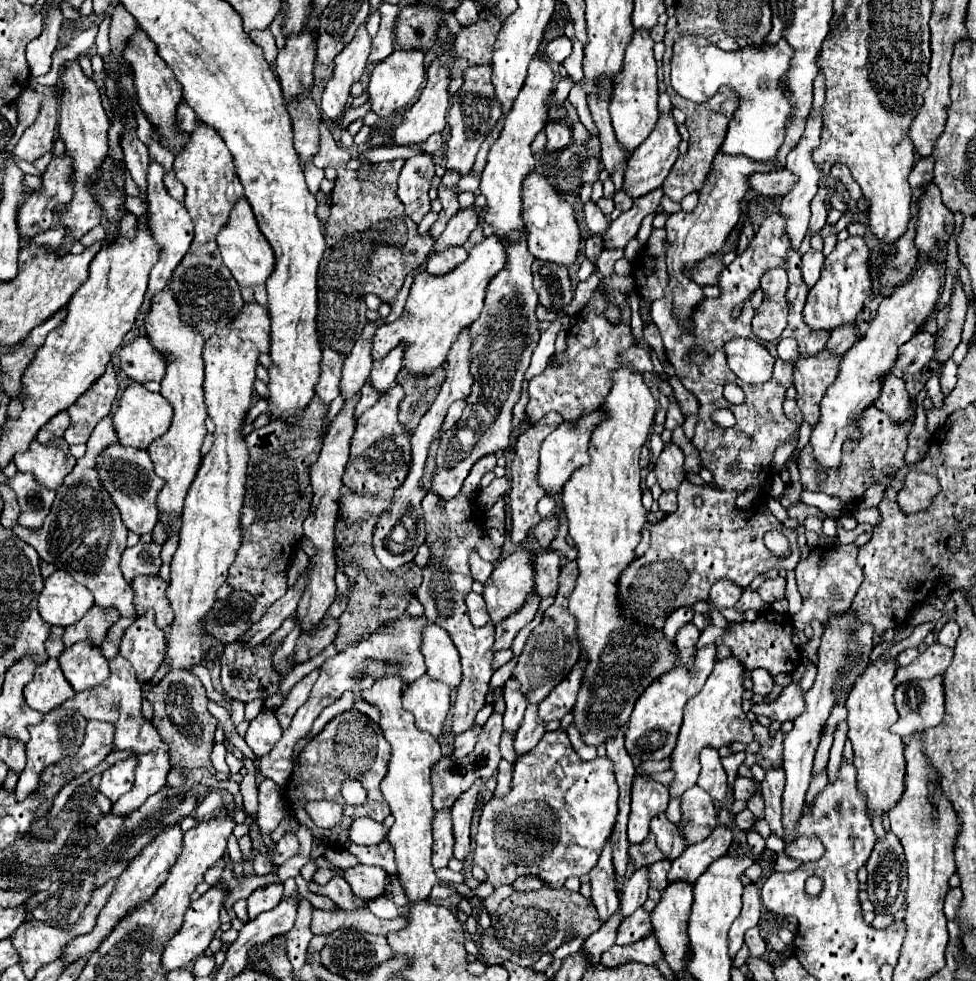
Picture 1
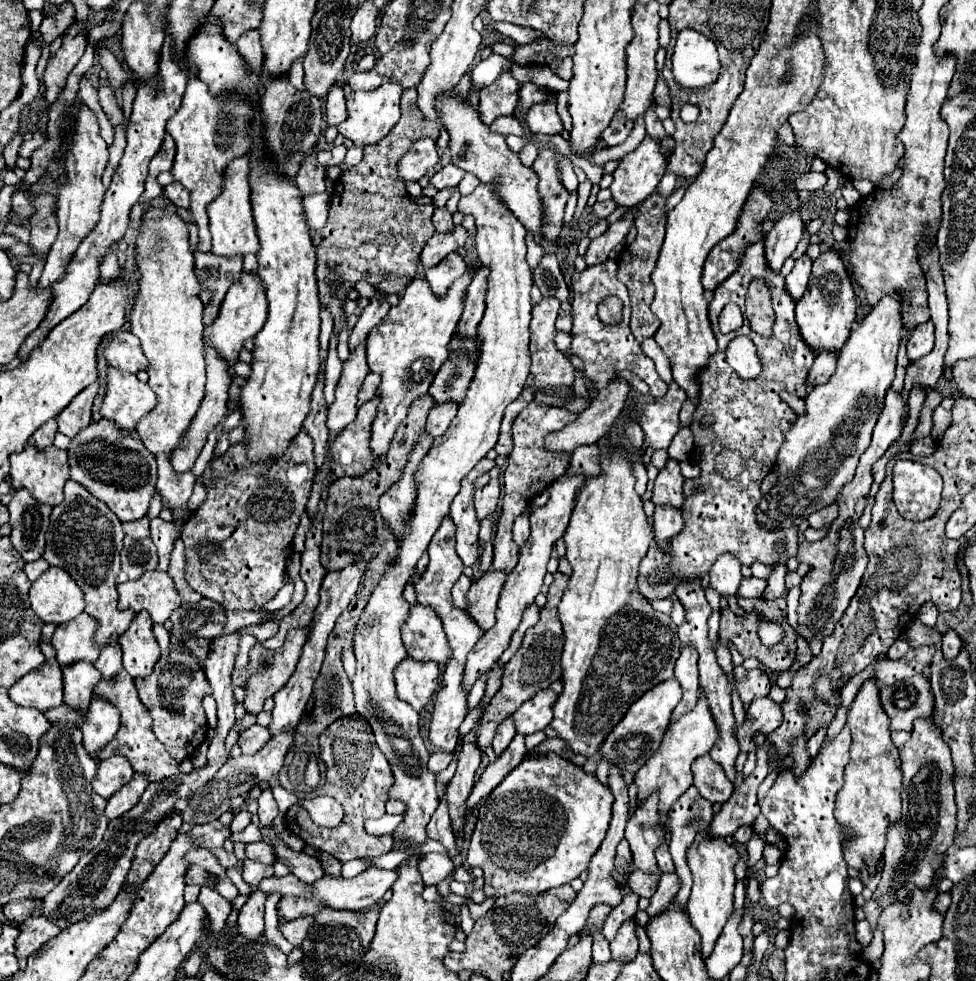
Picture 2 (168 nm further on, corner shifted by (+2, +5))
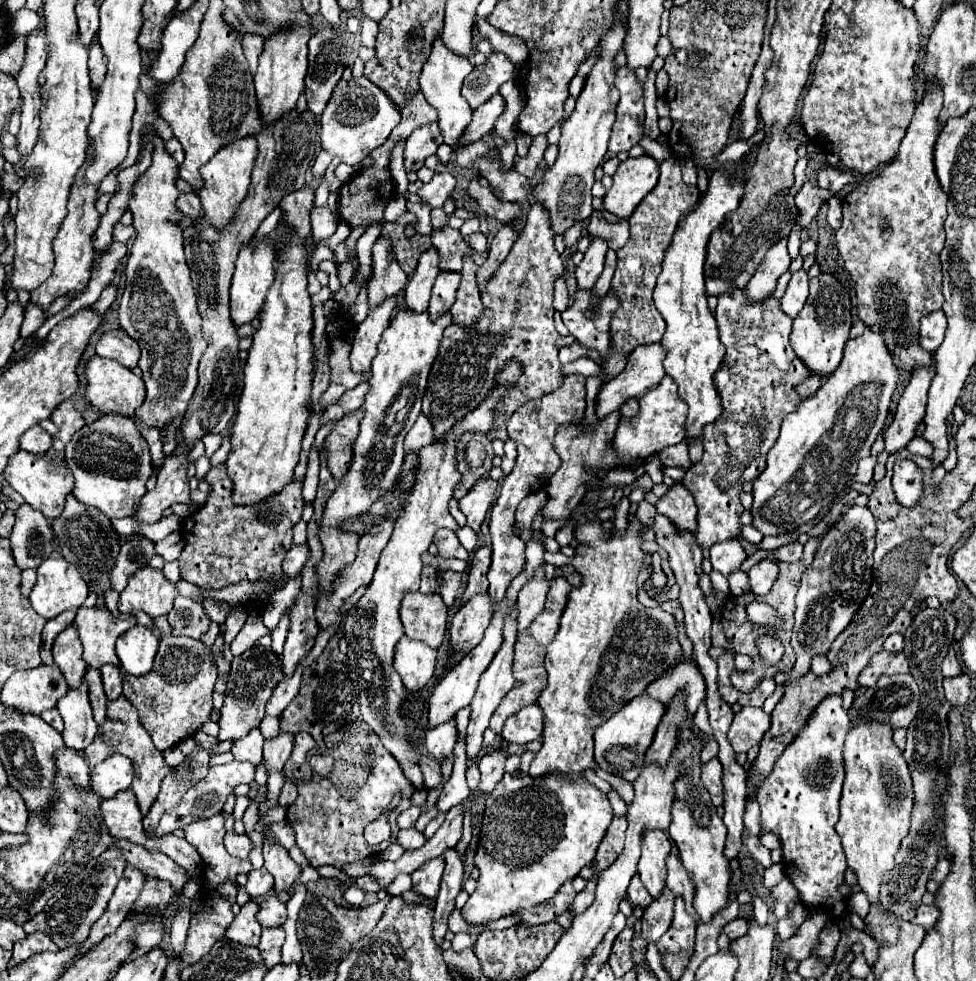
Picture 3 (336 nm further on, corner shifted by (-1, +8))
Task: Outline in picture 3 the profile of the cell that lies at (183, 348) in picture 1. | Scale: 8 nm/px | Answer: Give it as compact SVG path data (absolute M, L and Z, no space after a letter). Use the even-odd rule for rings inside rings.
M151 133L141 141L141 145L147 143L153 145L151 165L143 175L139 175L139 181L135 181L129 201L137 237L125 267L127 281L119 305L119 323L123 331L141 347L139 367L143 371L147 395L143 405L135 411L137 425L143 429L159 429L171 417L185 413L197 387L197 365L207 349L207 341L201 333L197 297L191 285L189 267L185 263L183 229L167 221L167 217L177 211L177 163L165 151L165 141L161 141L157 133Z

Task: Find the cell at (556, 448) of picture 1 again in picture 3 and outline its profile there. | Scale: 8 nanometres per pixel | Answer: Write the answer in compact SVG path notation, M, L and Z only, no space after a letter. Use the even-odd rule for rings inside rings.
M661 343L637 347L629 355L627 367L599 391L597 415L605 417L611 411L617 411L629 397L639 397L645 391L659 385L659 381L665 377L665 353L667 351Z

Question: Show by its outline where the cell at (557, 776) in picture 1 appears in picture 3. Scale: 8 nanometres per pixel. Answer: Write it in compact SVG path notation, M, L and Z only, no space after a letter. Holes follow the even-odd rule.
M505 773L487 797L475 865L481 871L477 889L461 909L469 925L487 925L521 909L551 899L559 887L589 865L613 819L605 793L585 777L547 775L533 779Z

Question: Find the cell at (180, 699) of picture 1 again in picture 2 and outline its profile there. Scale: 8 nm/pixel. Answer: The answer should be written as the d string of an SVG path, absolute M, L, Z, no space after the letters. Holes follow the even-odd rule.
M172 650L170 656L160 656L152 676L134 678L134 684L138 688L138 696L142 704L152 714L152 720L154 720L152 730L158 736L158 740L164 742L166 750L178 762L192 758L198 746L206 740L208 722L202 710L202 698L210 694L208 680L204 680L204 670L196 662L196 658L192 654Z

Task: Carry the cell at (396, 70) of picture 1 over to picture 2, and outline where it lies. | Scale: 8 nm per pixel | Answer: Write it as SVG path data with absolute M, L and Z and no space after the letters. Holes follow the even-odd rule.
M386 80L380 88L374 92L352 92L346 100L348 106L348 120L338 126L338 132L350 138L356 146L366 146L366 144L376 144L380 138L384 138L390 128L398 122L400 118L400 96L404 88L400 88L400 82Z

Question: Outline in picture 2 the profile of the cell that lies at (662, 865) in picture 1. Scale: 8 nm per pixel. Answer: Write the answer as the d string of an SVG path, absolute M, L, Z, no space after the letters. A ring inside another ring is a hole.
M634 870L632 876L628 878L628 886L630 886L636 894L640 894L640 896L644 896L644 898L650 898L650 896L654 894L656 886L658 886L658 878L654 878L652 874Z

